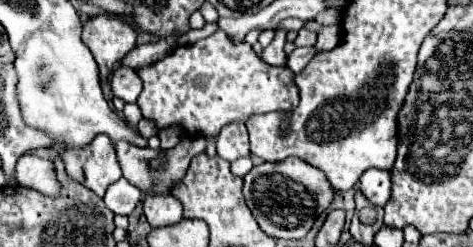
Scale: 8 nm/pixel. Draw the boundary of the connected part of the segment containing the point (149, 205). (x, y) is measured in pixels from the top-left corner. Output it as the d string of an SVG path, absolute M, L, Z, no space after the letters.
M148 194L144 198L144 216L152 228L176 224L182 220L182 206L172 194Z

